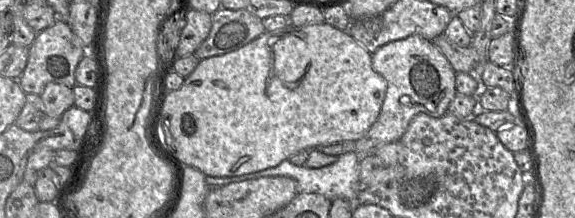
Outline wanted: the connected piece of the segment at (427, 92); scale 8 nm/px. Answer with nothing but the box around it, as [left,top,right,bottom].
[355,35,457,157]

